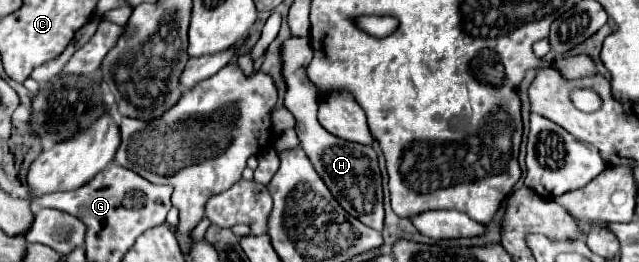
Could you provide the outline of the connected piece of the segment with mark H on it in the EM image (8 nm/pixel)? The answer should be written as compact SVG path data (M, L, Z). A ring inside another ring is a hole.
M289 37L282 45L282 73L287 81L287 91L284 97L284 106L293 113L297 125L295 131L301 141L301 149L309 155L313 167L329 185L333 197L347 209L349 215L357 217L367 227L381 231L383 229L383 191L381 191L381 173L377 165L377 153L373 147L343 141L329 131L325 131L317 121L319 100L315 85L307 77L307 65L311 62L314 49L305 37Z

